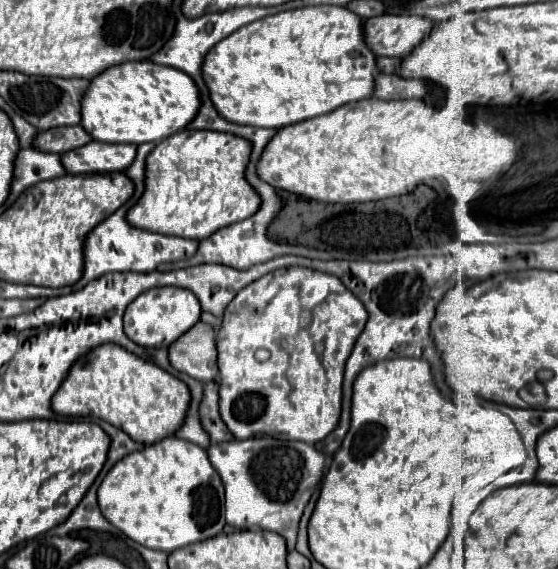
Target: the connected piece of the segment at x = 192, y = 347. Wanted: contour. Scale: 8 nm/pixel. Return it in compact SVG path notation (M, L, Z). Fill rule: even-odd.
M197 322L177 342L169 346L169 362L177 372L183 372L199 382L217 378L217 348L215 332L209 324Z

